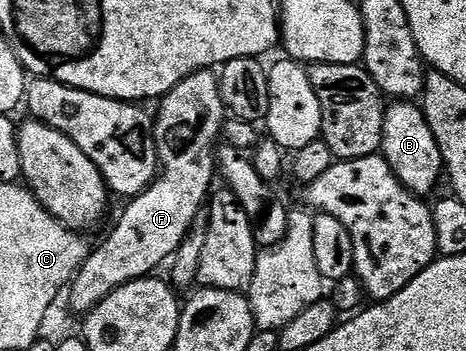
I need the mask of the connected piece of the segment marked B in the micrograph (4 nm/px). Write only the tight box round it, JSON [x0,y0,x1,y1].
[382,100,445,196]

